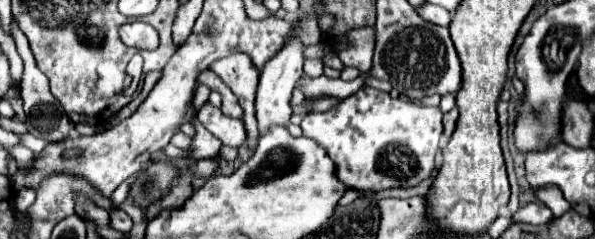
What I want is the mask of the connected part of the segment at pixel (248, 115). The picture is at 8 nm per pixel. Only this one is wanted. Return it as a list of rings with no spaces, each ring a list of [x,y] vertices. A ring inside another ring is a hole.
[[[230,55],[212,65],[212,71],[222,77],[222,81],[232,89],[232,93],[238,97],[240,107],[244,109],[242,123],[246,127],[246,145],[254,151],[258,143],[258,127],[256,127],[256,115],[254,115],[254,97],[258,87],[258,71],[254,65],[250,65],[250,59],[246,55]]]

